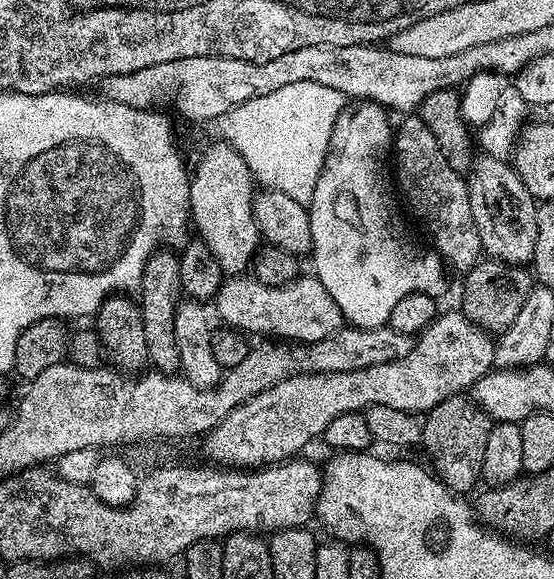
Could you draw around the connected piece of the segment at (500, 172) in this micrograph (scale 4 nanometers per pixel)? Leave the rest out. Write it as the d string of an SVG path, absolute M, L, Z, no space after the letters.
M485 155L475 161L470 175L469 198L482 252L500 263L517 266L531 263L537 237L538 202L522 182L515 167L509 161Z

